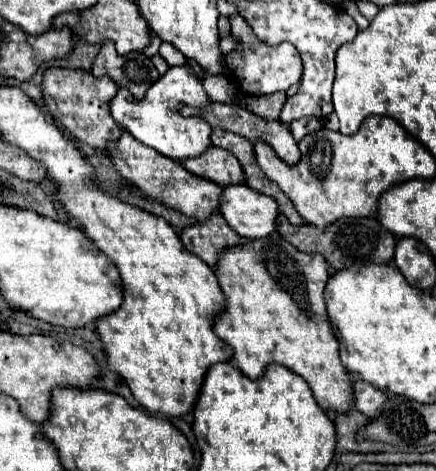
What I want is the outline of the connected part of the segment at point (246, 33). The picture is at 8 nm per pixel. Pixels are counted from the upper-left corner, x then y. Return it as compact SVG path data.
M230 16L230 24L232 24L232 36L240 40L240 46L226 56L226 68L230 70L232 78L238 82L238 88L242 94L260 96L260 94L272 94L280 90L286 92L292 84L298 84L302 76L302 60L298 50L292 44L288 42L282 42L278 46L262 44L254 36L246 20L242 20L242 16Z

